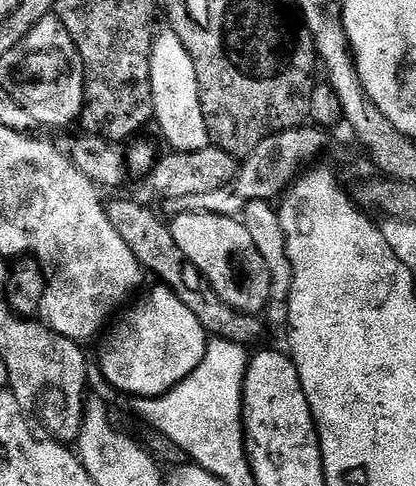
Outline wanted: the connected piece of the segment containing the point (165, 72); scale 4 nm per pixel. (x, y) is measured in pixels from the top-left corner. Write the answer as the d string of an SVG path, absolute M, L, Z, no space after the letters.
M166 33L154 36L149 47L149 90L153 101L154 122L157 123L170 150L199 151L207 145L207 135L203 130L200 112L189 111L189 102L200 98L194 62L187 49L177 42L176 35Z

